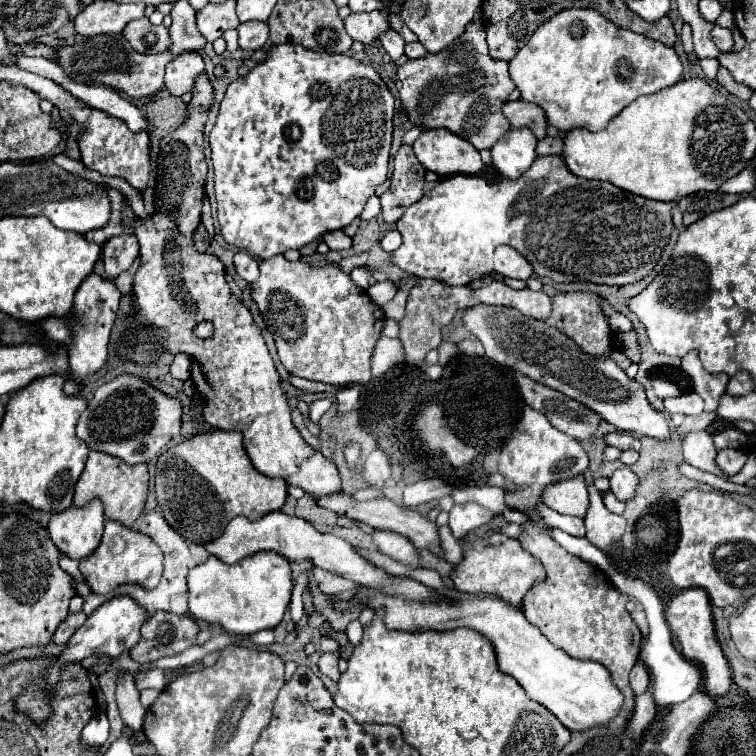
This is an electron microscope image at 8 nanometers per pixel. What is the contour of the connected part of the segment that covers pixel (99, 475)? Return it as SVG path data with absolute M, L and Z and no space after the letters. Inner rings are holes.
M91 450L85 470L75 484L75 498L73 506L83 506L93 498L101 498L105 506L105 516L111 520L119 520L125 526L133 526L133 522L141 516L145 502L147 502L147 464L125 464L123 460L117 460L115 456L109 456L105 452Z

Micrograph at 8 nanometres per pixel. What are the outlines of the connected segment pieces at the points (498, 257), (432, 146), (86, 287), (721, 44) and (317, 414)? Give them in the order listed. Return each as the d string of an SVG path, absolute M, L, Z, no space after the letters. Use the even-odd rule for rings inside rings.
M497 246L493 262L495 262L495 272L501 276L527 280L533 274L531 264L511 246Z
M423 130L413 144L417 160L441 176L447 174L479 174L483 160L479 150L465 138L445 130Z
M91 272L77 288L75 304L73 304L71 312L73 312L73 316L77 316L77 326L81 328L81 332L77 332L77 340L69 346L69 366L77 380L97 372L105 364L107 342L109 342L109 334L111 334L111 326L113 326L117 308L119 308L119 298L121 298L121 292L117 290L117 286L113 282L101 278L95 272Z
M715 26L715 30L713 30L713 42L717 44L717 48L721 52L731 52L733 50L733 44L735 44L731 30L721 28L721 26Z
M321 398L321 400L311 402L311 404L309 404L309 418L311 418L313 422L319 422L319 418L325 414L327 408L331 408L331 404L333 404L331 398Z

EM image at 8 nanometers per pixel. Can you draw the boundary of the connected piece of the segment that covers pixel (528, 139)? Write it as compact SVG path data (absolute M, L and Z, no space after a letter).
M529 128L507 130L491 148L493 166L505 178L519 178L535 160L537 138Z

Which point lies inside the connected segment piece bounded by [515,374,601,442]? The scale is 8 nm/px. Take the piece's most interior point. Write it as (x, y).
(566, 414)

